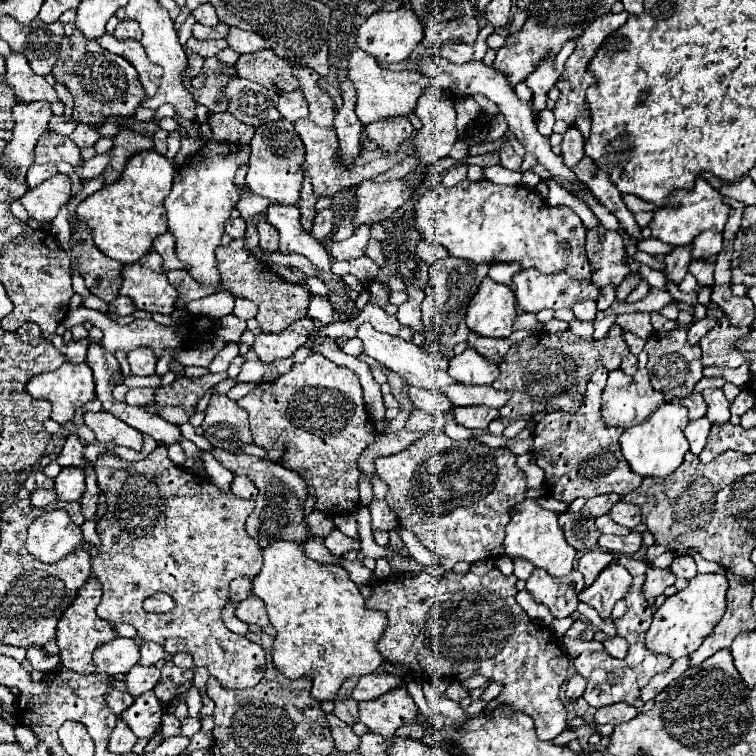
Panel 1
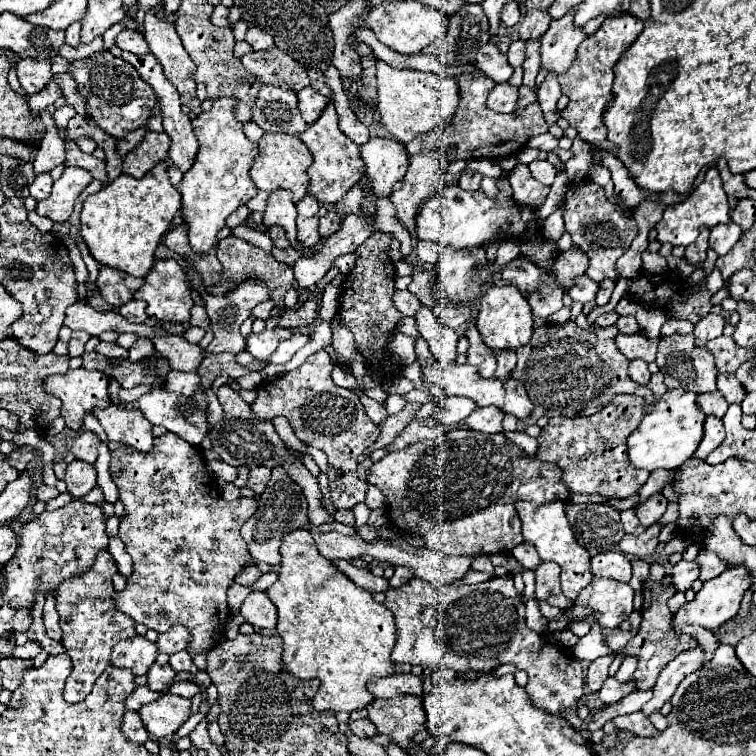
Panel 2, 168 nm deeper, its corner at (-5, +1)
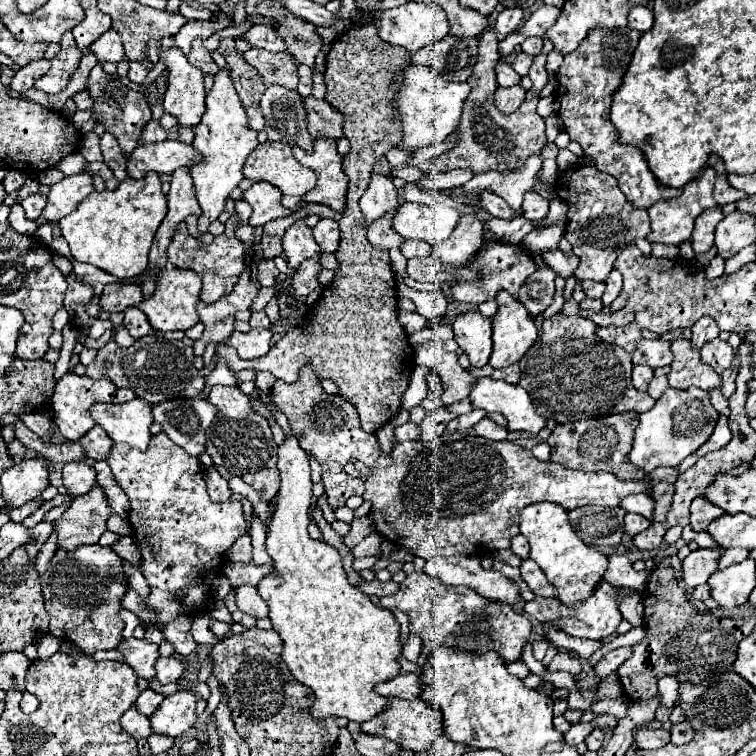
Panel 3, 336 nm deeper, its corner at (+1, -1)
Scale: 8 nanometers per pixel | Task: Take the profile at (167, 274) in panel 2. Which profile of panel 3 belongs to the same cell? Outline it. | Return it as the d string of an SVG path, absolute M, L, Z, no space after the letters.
M162 270L156 276L156 290L150 298L144 298L138 308L148 316L152 328L156 330L188 330L198 322L196 314L196 302L200 296L202 288L202 278L194 270Z

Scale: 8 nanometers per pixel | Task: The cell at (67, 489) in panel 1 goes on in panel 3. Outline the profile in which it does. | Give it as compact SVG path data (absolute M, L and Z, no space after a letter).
M68 462L62 470L62 480L68 494L82 496L94 488L96 470L84 462Z

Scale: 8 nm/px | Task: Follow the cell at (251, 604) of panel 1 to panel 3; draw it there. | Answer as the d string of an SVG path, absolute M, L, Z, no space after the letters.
M238 586L236 590L236 604L242 612L254 616L254 618L266 618L268 616L268 606L262 600L262 596L258 594L256 586Z

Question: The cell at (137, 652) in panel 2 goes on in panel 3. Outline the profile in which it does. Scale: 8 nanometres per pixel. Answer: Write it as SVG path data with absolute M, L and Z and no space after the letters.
M128 638L128 640L122 640L116 650L124 656L124 662L138 672L140 678L146 678L146 680L154 678L154 674L156 674L154 662L160 656L156 644L152 644L148 640Z

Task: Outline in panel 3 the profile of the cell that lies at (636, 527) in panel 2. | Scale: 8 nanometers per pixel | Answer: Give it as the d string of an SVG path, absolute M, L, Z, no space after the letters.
M626 514L626 518L624 518L624 528L626 528L626 534L630 534L630 536L640 534L648 526L650 526L650 520L640 514Z

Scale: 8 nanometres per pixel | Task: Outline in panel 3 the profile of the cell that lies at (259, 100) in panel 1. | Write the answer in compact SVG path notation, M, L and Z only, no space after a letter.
M282 86L266 88L260 100L260 110L266 120L264 132L268 134L268 140L312 150L312 138L306 130L306 114L298 90L286 90Z

